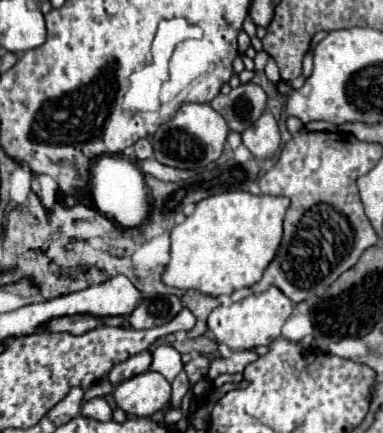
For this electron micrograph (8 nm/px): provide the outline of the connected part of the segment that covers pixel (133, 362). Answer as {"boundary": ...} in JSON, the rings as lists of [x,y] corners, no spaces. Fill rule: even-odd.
{"boundary":[[[149,350],[139,352],[139,354],[135,354],[135,356],[127,358],[125,362],[117,364],[117,366],[109,372],[109,380],[111,380],[113,384],[119,384],[119,382],[123,382],[123,380],[127,380],[127,378],[131,378],[131,376],[137,376],[137,374],[141,374],[141,372],[147,372],[149,366],[151,366],[151,360],[153,360],[153,356],[151,356]]]}

